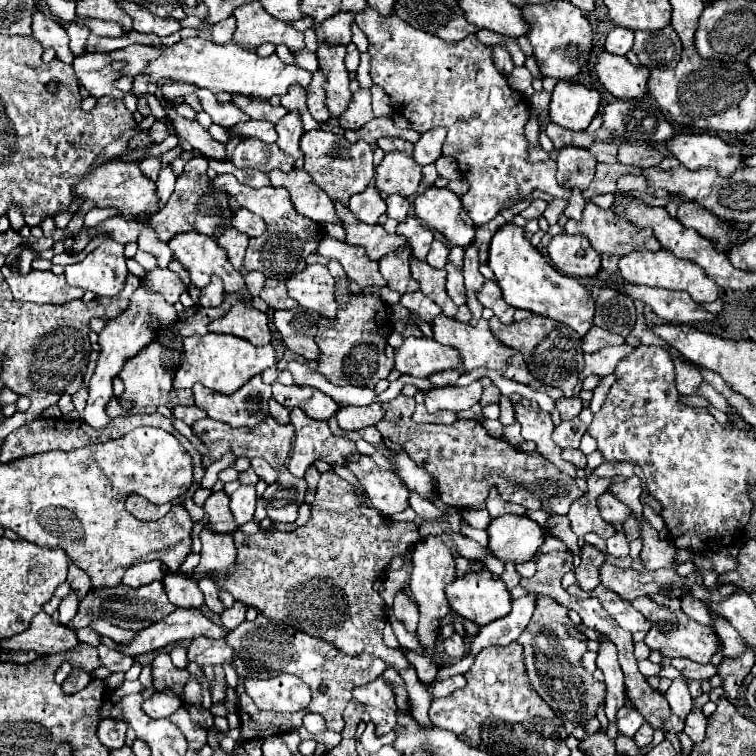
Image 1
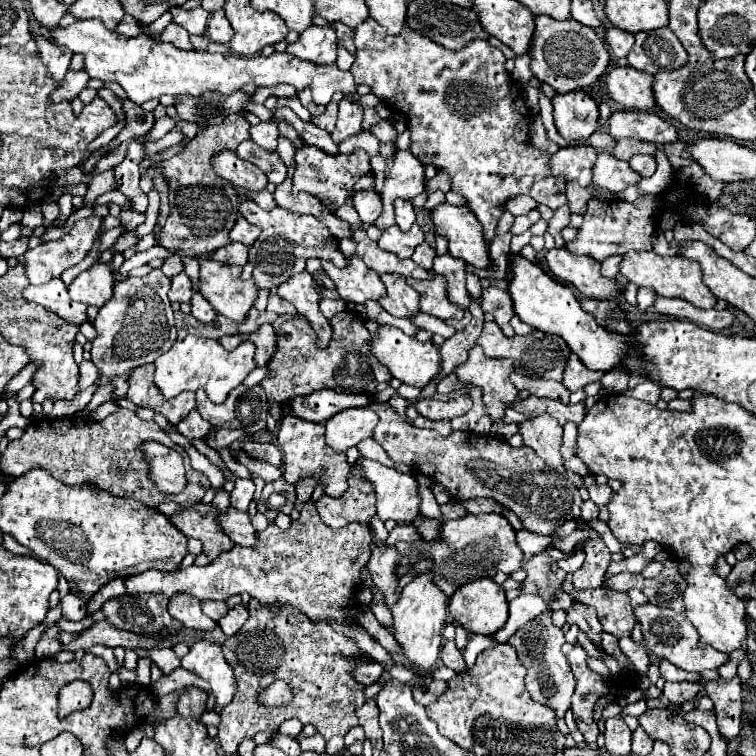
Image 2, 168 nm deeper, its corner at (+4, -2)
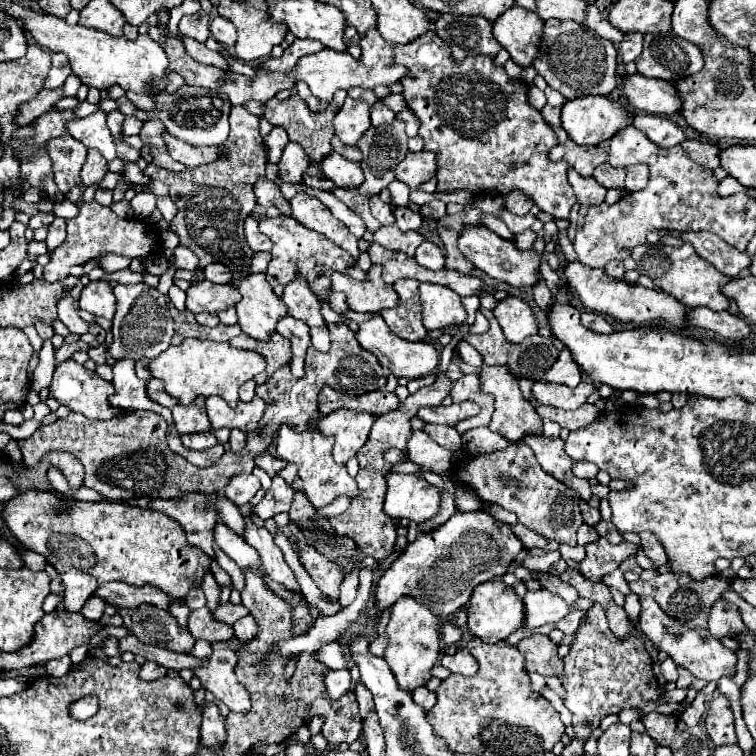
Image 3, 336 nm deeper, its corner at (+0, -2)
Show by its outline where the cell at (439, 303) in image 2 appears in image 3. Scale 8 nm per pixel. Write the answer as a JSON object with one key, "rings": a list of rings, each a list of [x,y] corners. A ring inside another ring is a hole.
{"rings":[[[421,283],[421,313],[427,331],[443,329],[447,325],[459,325],[465,321],[467,311],[461,305],[459,295],[443,285]]]}

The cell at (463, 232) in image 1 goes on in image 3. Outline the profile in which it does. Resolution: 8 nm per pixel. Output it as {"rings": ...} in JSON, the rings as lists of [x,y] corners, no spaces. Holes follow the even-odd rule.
{"rings":[[[473,227],[465,229],[459,237],[459,249],[463,255],[481,271],[485,271],[489,277],[509,283],[511,287],[533,287],[539,279],[539,267],[541,267],[541,255],[537,255],[533,249],[521,251],[515,247],[513,241],[505,241],[487,227]]]}

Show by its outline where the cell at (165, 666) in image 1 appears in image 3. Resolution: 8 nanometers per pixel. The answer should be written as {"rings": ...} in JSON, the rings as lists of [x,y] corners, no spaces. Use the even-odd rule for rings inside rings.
{"rings":[[[213,703],[203,707],[201,747],[221,747],[225,743],[225,719]]]}

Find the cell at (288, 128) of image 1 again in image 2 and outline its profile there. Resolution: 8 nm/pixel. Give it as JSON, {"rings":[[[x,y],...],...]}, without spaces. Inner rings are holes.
{"rings":[[[279,137],[279,145],[277,145],[277,153],[279,153],[279,157],[283,159],[283,163],[287,165],[287,167],[293,167],[295,165],[295,145],[287,139],[287,137]]]}

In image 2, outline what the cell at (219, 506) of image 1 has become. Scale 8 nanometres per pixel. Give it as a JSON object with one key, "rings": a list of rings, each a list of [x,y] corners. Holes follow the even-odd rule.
{"rings":[[[229,507],[227,511],[217,509],[217,513],[219,513],[219,525],[221,525],[223,533],[227,537],[231,537],[237,545],[251,547],[251,543],[255,543],[255,529],[253,529],[247,513],[235,511],[233,507]]]}

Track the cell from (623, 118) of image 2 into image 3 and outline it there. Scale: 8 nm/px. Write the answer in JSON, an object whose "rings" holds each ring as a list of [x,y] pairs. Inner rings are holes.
{"rings":[[[639,113],[639,115],[635,115],[633,125],[637,129],[641,129],[643,133],[647,133],[647,137],[663,149],[681,145],[685,141],[685,133],[671,119],[661,117],[661,115],[643,115],[643,113]]]}

